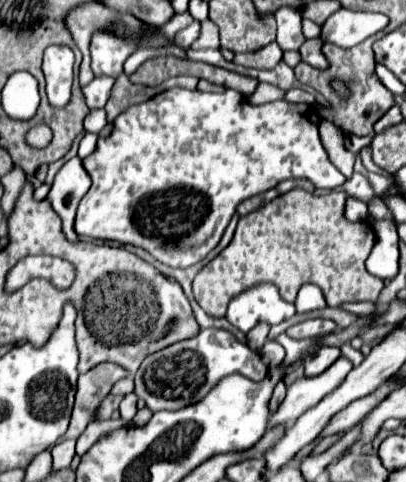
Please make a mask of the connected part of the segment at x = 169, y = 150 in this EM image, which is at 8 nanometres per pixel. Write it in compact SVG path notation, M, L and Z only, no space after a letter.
M170 88L160 92L124 110L114 120L112 134L108 138L98 138L96 150L82 160L92 178L92 186L78 204L74 222L76 234L132 244L150 252L158 262L178 268L182 266L186 250L202 246L212 236L222 216L230 220L242 200L276 188L288 178L308 178L316 188L324 190L334 190L346 182L322 148L318 124L320 116L310 104L300 106L276 100L254 106L236 90L210 94Z

